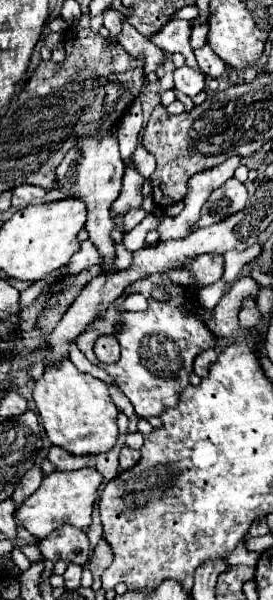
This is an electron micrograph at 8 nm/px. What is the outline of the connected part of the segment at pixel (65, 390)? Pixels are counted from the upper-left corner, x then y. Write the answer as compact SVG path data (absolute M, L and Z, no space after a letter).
M64 358L60 364L46 368L44 376L36 382L34 402L44 422L46 434L54 446L60 446L78 456L96 456L112 450L118 440L118 408L110 398L108 386L102 380L80 372L70 362L70 358Z

